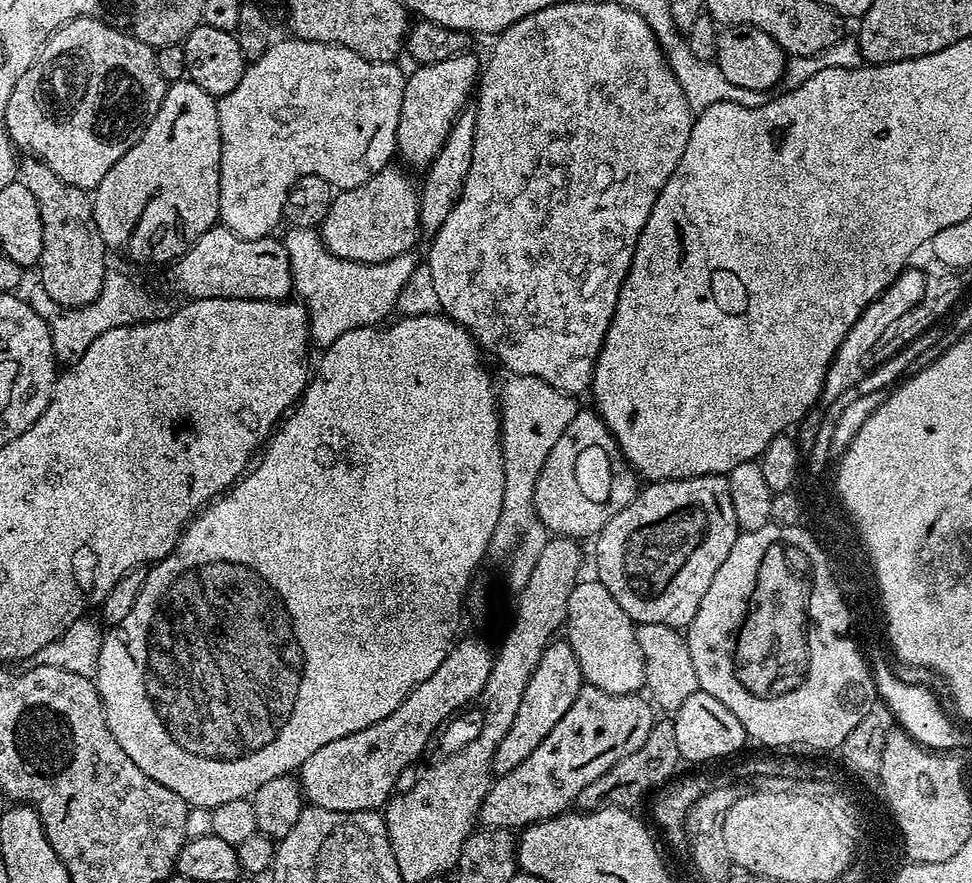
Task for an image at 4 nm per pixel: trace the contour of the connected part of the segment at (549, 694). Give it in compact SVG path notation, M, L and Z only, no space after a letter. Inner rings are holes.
M556 638L548 645L548 649L542 654L534 674L530 674L530 682L526 682L526 694L522 694L522 703L518 706L518 715L510 730L506 730L506 738L498 742L498 750L494 750L492 759L492 771L496 776L510 774L514 766L526 762L534 750L538 750L542 738L554 730L558 718L570 710L574 698L578 698L578 690L583 688L586 681L582 670L578 666L578 658L574 656L574 650L568 645L567 639Z

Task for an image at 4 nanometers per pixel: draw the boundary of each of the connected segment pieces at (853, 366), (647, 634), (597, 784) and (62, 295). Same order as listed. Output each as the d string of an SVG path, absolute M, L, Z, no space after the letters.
M905 267L904 271L900 273L900 277L885 292L874 302L870 302L870 306L866 306L866 310L858 318L858 322L854 322L854 326L850 326L850 334L846 334L846 338L842 338L842 346L838 346L838 350L826 370L826 378L819 398L821 405L826 406L830 402L834 402L834 398L838 398L838 394L842 394L847 388L855 388L861 376L865 375L865 360L877 344L878 338L893 321L897 321L902 314L906 314L907 311L918 306L923 292L926 290L926 282L924 272L920 268L918 270L912 267Z
M646 622L636 624L636 637L644 662L644 688L651 703L659 711L661 708L668 714L675 714L682 706L682 702L690 698L690 694L700 691L698 674L694 671L694 658L690 656L687 635L679 628L662 626L662 622Z
M653 723L650 734L646 734L646 742L642 742L642 746L638 746L638 750L634 750L634 754L630 754L614 766L610 766L610 770L606 770L606 774L602 774L602 778L594 778L594 782L590 782L590 786L586 786L578 794L575 807L582 812L593 812L599 808L635 809L637 807L635 804L647 792L655 793L657 789L673 779L678 772L676 767L681 767L681 764L678 738L674 738L672 723Z
M35 158L19 161L18 178L34 194L38 211L42 213L42 258L38 275L42 286L46 286L46 294L60 308L81 308L94 302L106 275L106 249L102 234L98 234L98 222L94 222L92 196L85 189L62 182L50 166Z

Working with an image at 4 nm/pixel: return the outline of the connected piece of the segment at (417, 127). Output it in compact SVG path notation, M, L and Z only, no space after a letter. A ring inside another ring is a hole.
M465 50L454 58L442 58L442 62L422 64L413 69L413 72L407 73L404 81L396 150L399 159L404 159L403 163L409 169L412 167L424 170L436 157L438 150L442 150L442 142L446 142L458 114L463 112L473 99L474 89L482 71L482 60L481 57L479 60L472 50Z

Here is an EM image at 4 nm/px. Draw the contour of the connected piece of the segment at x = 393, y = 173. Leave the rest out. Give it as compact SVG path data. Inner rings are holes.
M389 166L378 170L378 174L362 182L362 186L345 188L333 195L330 214L326 214L324 223L318 229L330 254L336 255L338 259L353 260L362 264L376 264L398 258L399 255L411 252L417 247L416 239L421 239L422 236L418 218L418 206L420 205L418 188L415 183L412 185L410 177L404 176L403 167L400 167L401 169L396 167Z

